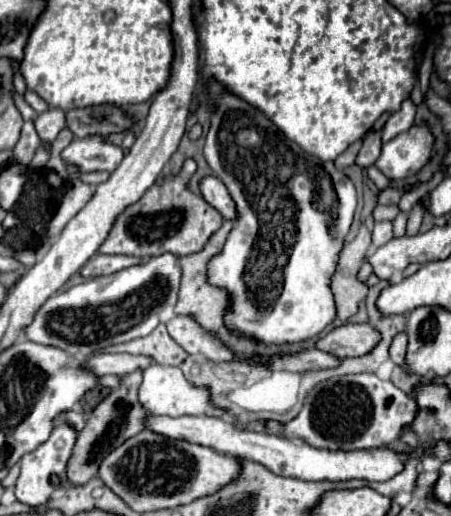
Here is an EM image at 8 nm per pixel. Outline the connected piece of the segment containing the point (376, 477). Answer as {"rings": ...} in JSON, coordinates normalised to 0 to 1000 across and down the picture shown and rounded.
{"rings":[[[333,806],[324,818],[328,833],[341,833],[359,845],[377,845],[386,853],[412,853],[443,864],[466,864],[492,880],[510,880],[519,888],[563,891],[608,919],[647,922],[665,930],[732,930],[732,934],[767,934],[767,930],[816,930],[816,934],[856,934],[896,911],[896,899],[909,880],[878,876],[869,868],[843,872],[723,872],[696,864],[656,864],[643,853],[625,853],[625,845],[608,845],[594,837],[563,837],[554,829],[523,826],[510,810],[470,810],[470,806]]]}

